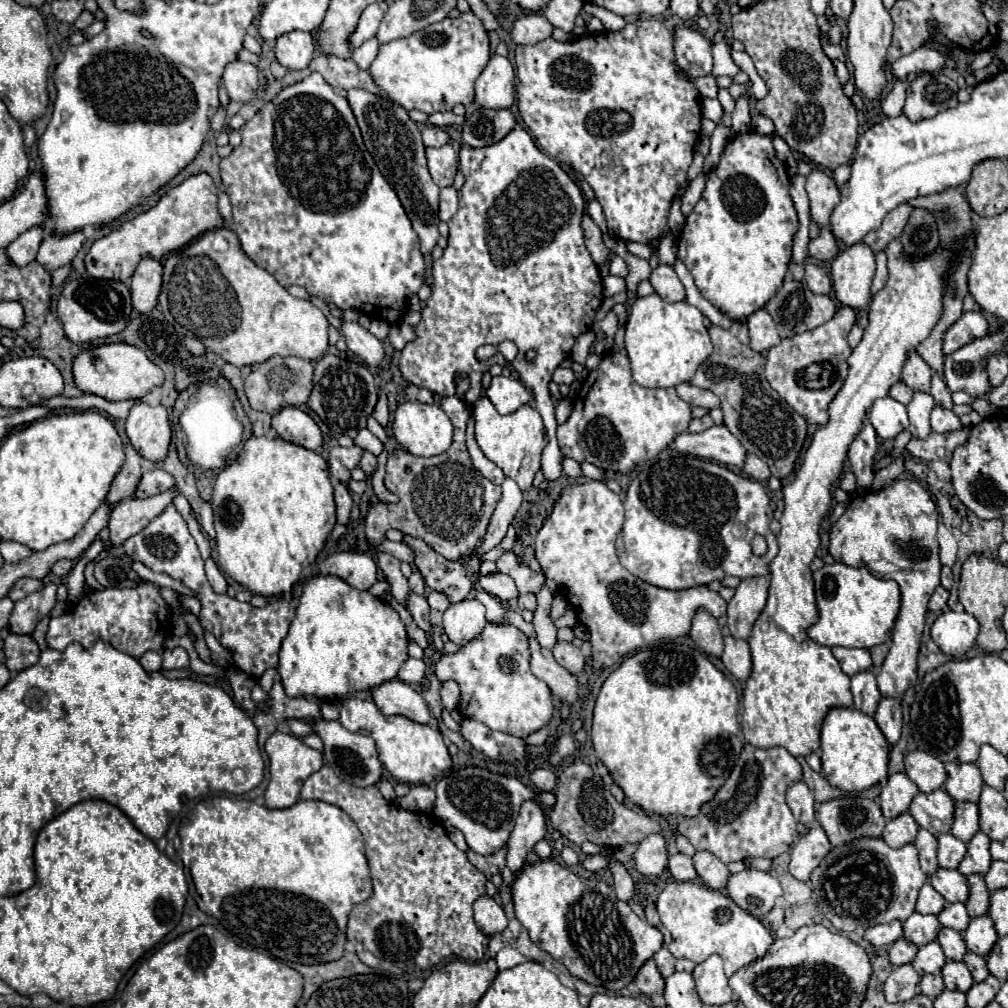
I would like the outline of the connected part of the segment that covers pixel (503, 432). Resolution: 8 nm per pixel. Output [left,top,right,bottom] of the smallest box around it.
[474,397,548,491]

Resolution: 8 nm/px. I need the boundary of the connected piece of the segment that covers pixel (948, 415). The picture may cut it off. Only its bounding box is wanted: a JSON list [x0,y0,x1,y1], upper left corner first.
[932,405,962,433]

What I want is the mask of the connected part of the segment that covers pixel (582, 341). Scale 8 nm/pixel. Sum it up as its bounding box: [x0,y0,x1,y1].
[572,331,594,365]

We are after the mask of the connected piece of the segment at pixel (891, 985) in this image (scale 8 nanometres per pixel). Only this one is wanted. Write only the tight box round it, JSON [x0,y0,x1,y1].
[884,965,920,1003]

